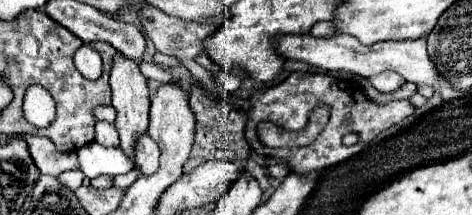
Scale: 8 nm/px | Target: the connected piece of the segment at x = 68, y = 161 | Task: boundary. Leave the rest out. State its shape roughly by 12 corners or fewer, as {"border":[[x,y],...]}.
{"border":[[24,136],[42,174],[78,170],[76,152],[60,152],[50,138]]}

